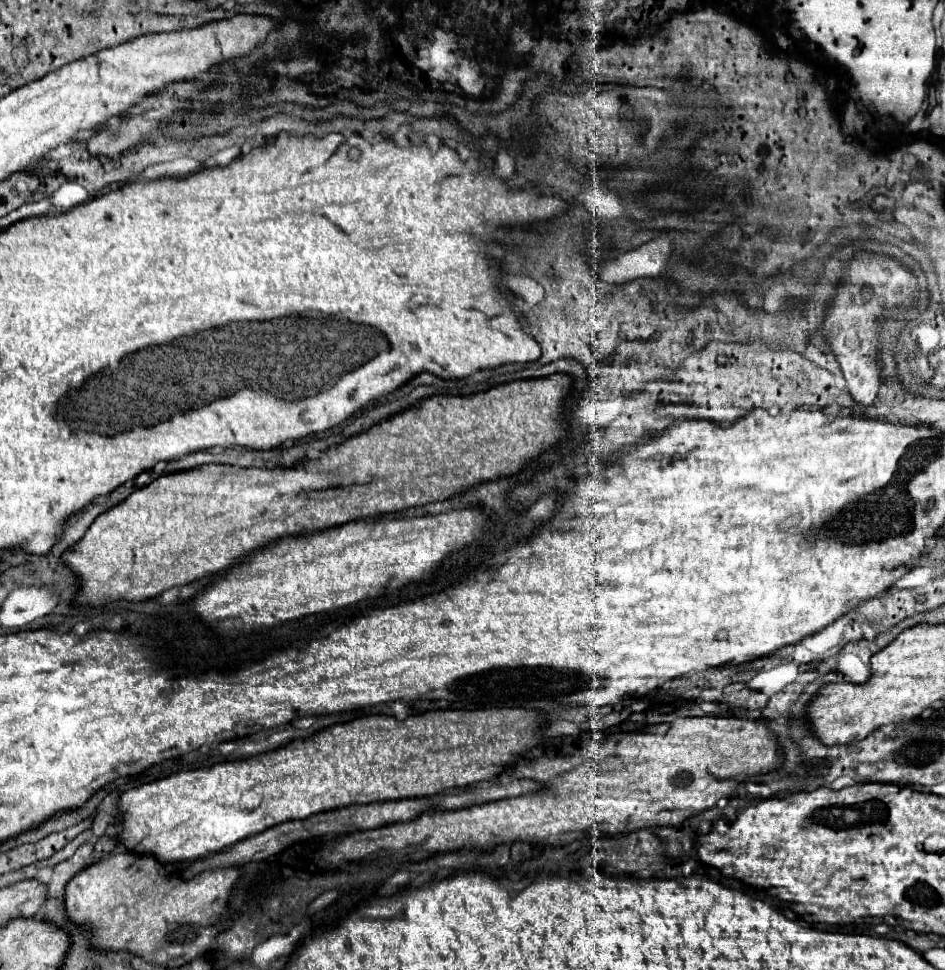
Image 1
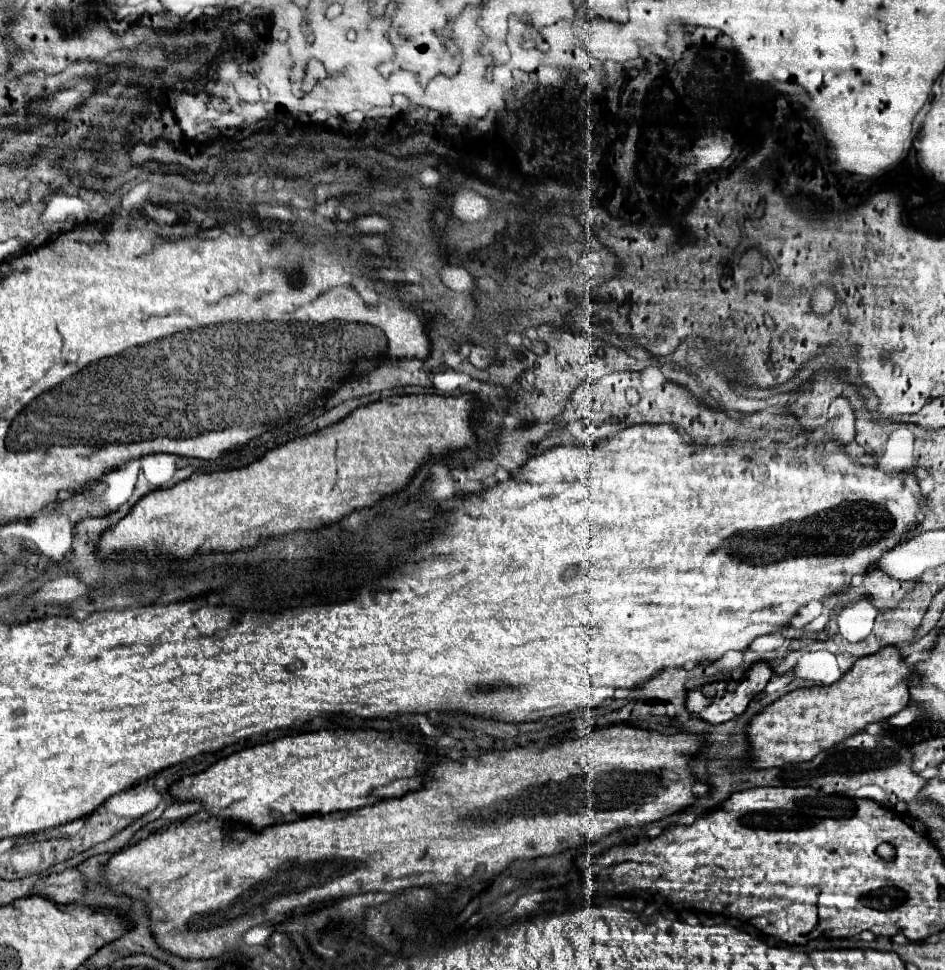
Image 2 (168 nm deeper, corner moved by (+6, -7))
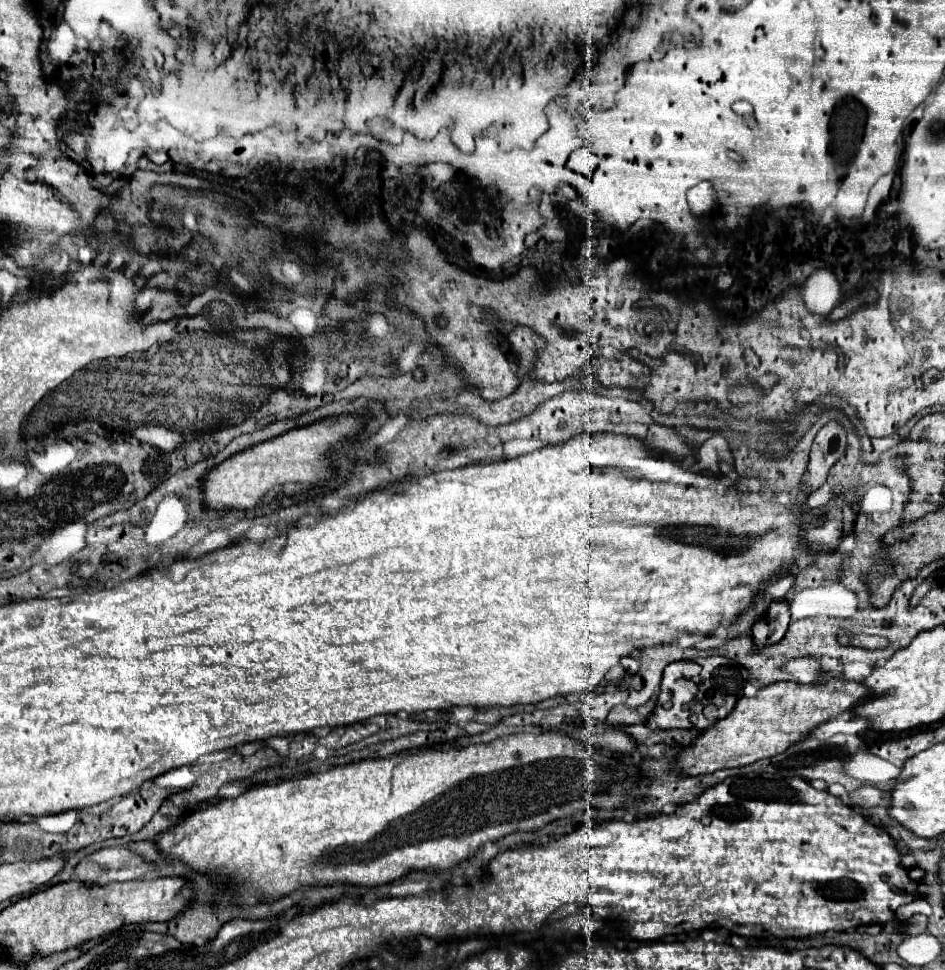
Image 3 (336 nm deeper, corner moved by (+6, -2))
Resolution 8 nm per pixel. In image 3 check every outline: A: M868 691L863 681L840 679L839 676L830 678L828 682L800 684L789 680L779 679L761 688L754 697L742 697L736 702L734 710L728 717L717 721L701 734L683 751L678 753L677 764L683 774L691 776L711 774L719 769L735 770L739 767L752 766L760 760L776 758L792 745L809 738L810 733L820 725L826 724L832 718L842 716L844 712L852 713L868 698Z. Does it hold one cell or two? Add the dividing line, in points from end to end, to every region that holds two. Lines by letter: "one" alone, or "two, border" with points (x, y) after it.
A: one

